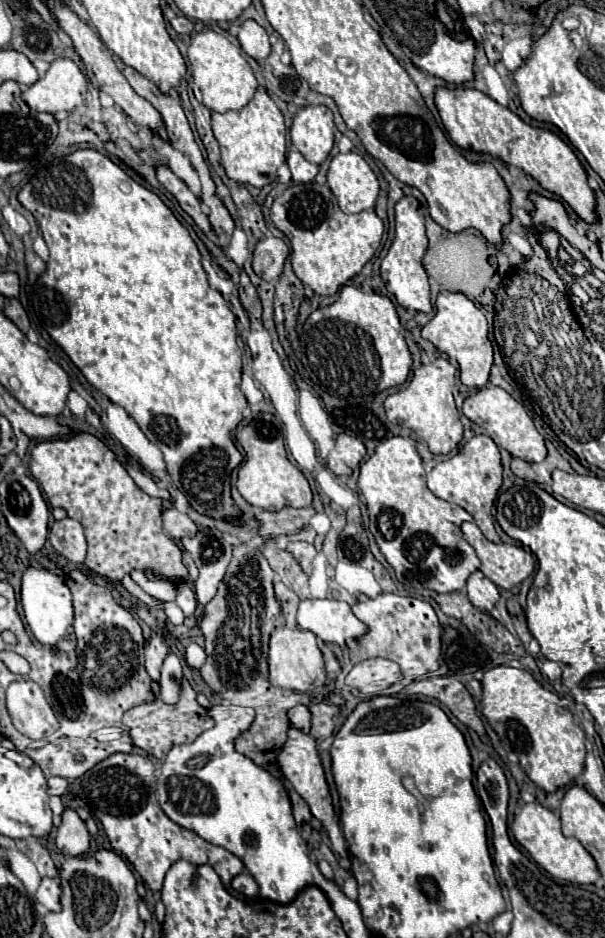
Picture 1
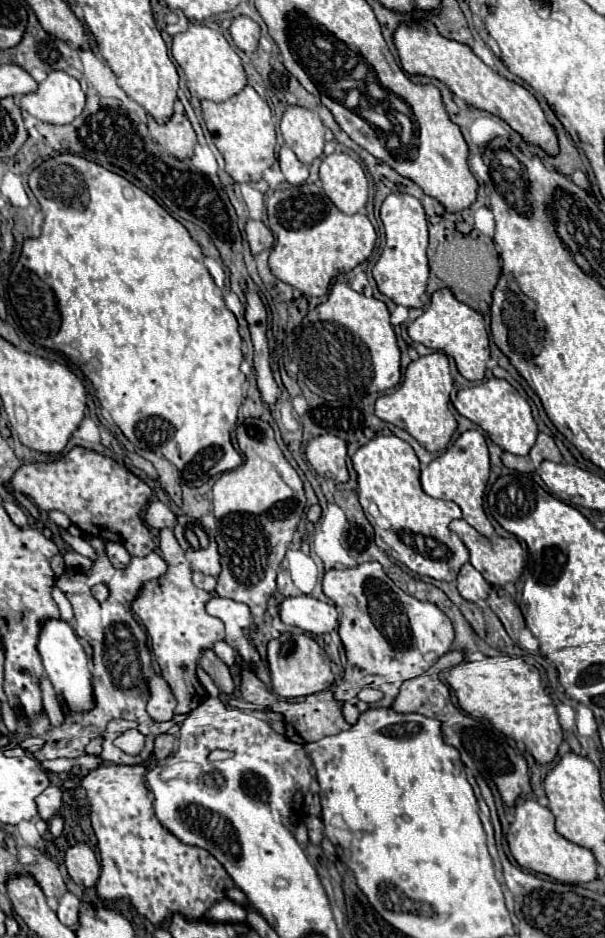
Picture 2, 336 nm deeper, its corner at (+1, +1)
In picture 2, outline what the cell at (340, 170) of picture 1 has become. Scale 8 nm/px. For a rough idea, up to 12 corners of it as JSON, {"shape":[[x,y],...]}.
{"shape":[[345,152],[323,158],[319,178],[343,214],[367,204],[363,168]]}

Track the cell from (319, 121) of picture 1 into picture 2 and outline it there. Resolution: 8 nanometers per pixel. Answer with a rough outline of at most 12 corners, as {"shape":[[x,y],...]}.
{"shape":[[307,108],[281,118],[285,144],[305,166],[323,154],[325,126]]}

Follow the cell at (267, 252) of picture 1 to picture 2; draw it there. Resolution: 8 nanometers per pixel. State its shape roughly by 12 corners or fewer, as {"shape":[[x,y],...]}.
{"shape":[[247,220],[251,254],[273,246],[273,232],[261,220]]}

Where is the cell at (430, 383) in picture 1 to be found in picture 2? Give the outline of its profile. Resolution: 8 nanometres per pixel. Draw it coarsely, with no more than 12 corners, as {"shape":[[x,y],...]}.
{"shape":[[433,352],[407,366],[375,414],[429,452],[449,444],[453,378]]}

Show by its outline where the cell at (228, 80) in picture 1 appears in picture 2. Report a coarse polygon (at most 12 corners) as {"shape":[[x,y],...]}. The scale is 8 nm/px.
{"shape":[[191,24],[171,56],[199,100],[239,94],[247,76],[221,32]]}

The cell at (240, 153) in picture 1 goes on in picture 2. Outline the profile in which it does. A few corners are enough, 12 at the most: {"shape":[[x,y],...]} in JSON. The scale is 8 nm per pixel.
{"shape":[[251,88],[203,100],[203,120],[235,182],[275,162],[269,104]]}

